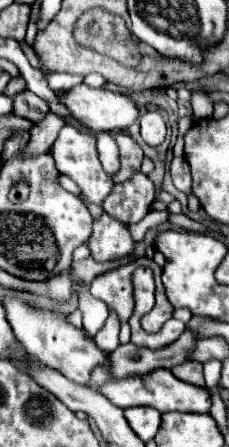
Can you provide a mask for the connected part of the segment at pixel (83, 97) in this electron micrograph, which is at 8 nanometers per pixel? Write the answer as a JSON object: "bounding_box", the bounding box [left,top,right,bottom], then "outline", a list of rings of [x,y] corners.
{"bounding_box":[61,85,139,131],"outline":[[[77,85],[67,91],[61,101],[71,109],[71,113],[87,127],[95,131],[127,129],[137,121],[139,109],[129,95],[111,89],[93,89],[87,85]]]}

